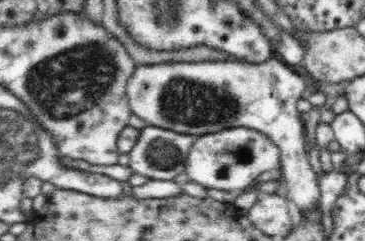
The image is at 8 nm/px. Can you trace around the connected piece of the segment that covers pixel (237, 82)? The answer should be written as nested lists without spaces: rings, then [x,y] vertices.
[[[276,55],[253,64],[241,61],[199,61],[187,63],[158,63],[155,65],[137,65],[127,84],[127,100],[132,114],[139,116],[151,126],[172,130],[179,134],[200,136],[213,134],[225,128],[244,126],[262,132],[268,136],[280,150],[281,169],[283,171],[283,192],[290,203],[295,204],[300,213],[311,212],[319,208],[320,190],[317,176],[309,163],[305,150],[305,136],[309,133],[304,121],[299,117],[298,102],[307,96],[307,82],[299,69],[287,65]]]

